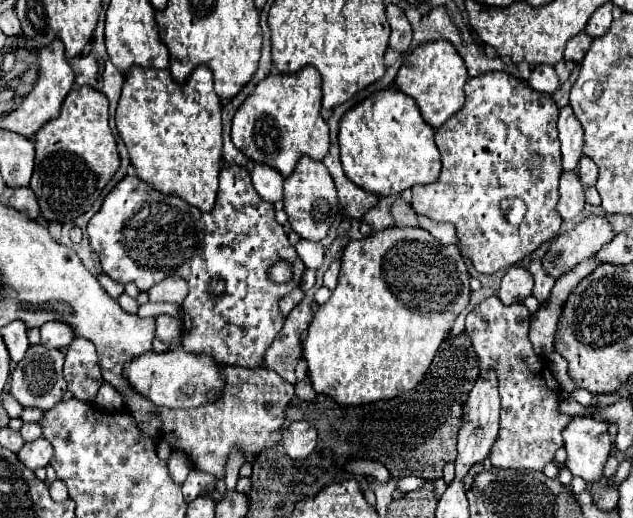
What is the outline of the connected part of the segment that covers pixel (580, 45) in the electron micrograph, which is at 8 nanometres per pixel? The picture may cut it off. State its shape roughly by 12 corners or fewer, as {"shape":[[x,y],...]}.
{"shape":[[579,33],[567,41],[565,61],[581,61],[591,37]]}

